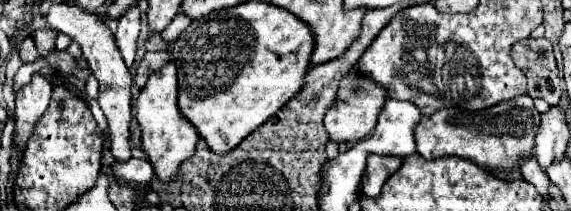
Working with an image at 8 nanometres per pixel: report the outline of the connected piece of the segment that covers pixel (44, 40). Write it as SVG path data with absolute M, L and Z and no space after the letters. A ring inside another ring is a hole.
M40 29L40 31L34 31L32 33L32 39L36 43L36 49L40 53L40 57L46 57L50 55L56 47L54 47L54 41L56 41L56 31L52 29Z

